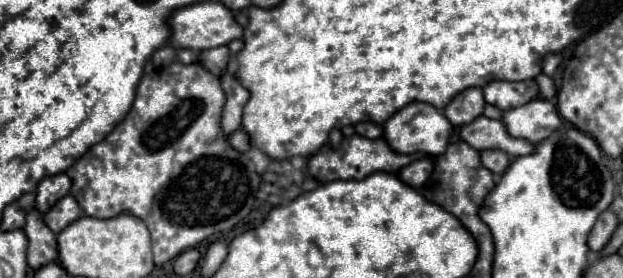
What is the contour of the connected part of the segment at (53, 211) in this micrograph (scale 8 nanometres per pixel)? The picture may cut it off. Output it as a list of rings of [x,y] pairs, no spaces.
[[[65,195],[61,201],[57,201],[47,213],[43,213],[43,223],[51,229],[51,231],[55,231],[55,233],[59,233],[59,231],[63,231],[69,223],[73,223],[75,219],[79,219],[83,215],[83,211],[81,211],[81,207],[77,205],[77,201],[73,199],[73,195]]]

